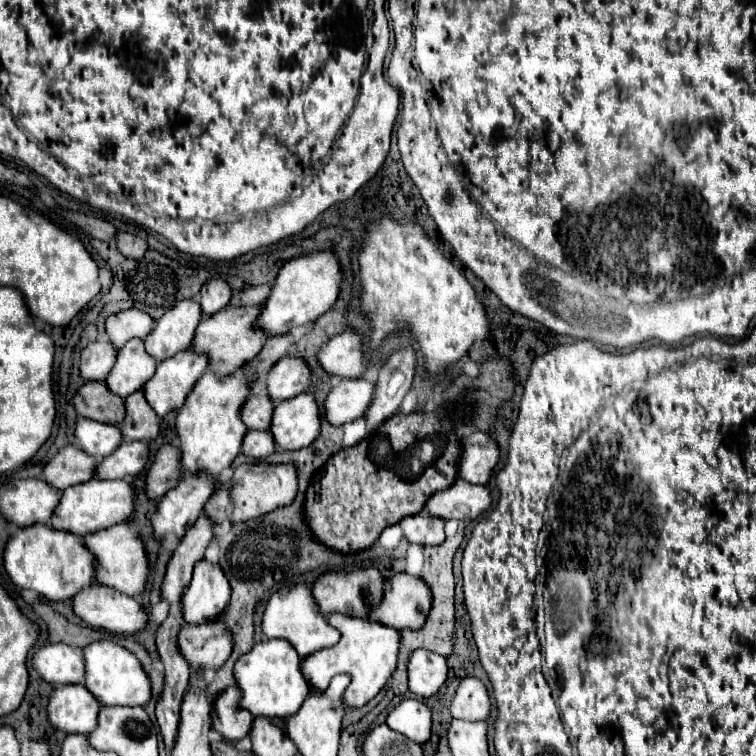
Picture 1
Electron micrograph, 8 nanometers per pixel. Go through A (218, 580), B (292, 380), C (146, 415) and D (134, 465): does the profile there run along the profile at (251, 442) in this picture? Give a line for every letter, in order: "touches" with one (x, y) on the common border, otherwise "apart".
A: apart
B: apart
C: apart
D: apart

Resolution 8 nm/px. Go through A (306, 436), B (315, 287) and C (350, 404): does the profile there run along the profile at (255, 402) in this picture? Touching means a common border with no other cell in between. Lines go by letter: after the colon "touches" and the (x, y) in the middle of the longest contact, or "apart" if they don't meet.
A: touches (271, 416)
B: apart
C: apart

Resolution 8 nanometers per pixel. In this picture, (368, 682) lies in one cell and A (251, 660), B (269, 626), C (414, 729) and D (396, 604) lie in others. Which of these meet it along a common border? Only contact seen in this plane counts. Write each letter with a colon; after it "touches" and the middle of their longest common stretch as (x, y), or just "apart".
A: touches (303, 676)
B: touches (326, 647)
C: apart
D: touches (382, 624)

